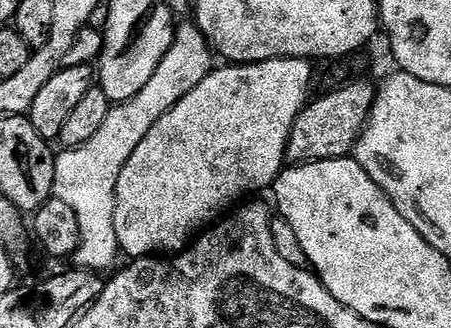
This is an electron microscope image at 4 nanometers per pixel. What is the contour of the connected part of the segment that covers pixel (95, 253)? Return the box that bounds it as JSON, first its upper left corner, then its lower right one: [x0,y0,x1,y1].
[53,21,216,272]

